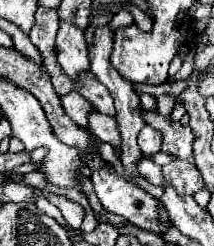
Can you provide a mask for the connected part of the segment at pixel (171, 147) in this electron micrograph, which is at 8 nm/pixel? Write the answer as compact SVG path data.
M140 107L140 113L142 113L142 117L144 117L144 121L148 125L152 125L158 131L162 131L162 135L164 135L162 151L164 153L170 153L176 159L194 161L194 155L192 155L194 133L192 133L192 129L188 125L182 125L180 121L172 121L170 117L164 117L160 113L146 111L142 107Z

